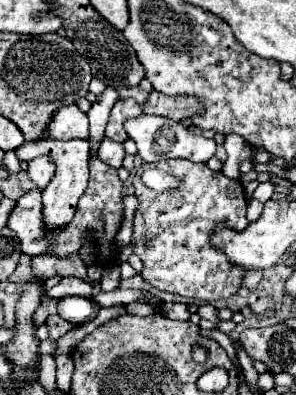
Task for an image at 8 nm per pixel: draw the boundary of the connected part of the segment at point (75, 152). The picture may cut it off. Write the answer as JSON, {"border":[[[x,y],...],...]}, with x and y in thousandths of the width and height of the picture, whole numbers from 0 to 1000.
{"border":[[[169,352],[169,357],[135,357],[122,367],[81,362],[54,377],[54,397],[68,397],[74,408],[101,408],[108,397],[128,397],[128,392],[169,392],[189,413],[189,438],[142,489],[149,570],[155,580],[189,580],[230,565],[230,554],[243,554],[264,504],[277,499],[277,484],[297,473],[297,357],[291,352],[236,352],[236,357]]]}

